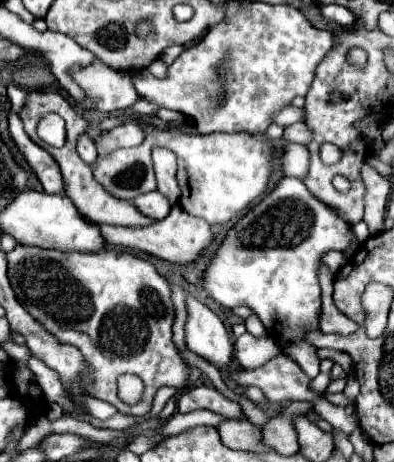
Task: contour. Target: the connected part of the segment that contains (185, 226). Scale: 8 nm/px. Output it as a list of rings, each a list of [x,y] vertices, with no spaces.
[[[179,204],[173,206],[173,210],[169,212],[167,218],[163,218],[161,222],[155,222],[147,228],[119,228],[119,226],[103,224],[101,232],[103,232],[103,238],[113,246],[141,250],[149,256],[155,256],[159,260],[165,260],[165,262],[171,262],[177,266],[189,266],[193,262],[197,262],[201,252],[213,242],[211,226],[205,220],[187,214]]]

